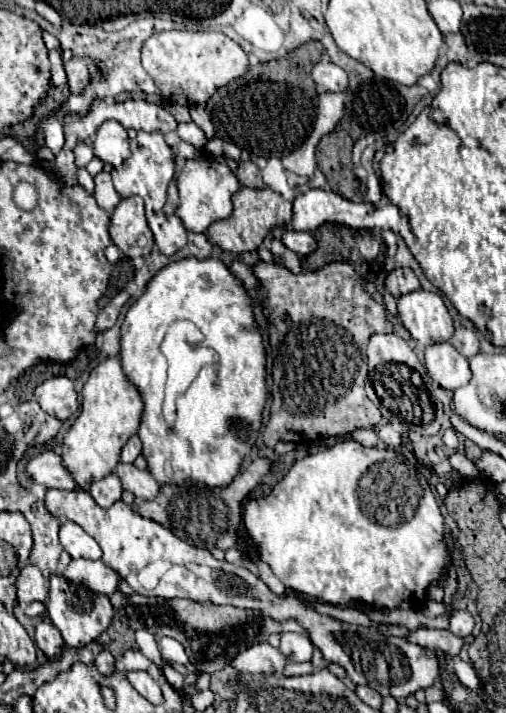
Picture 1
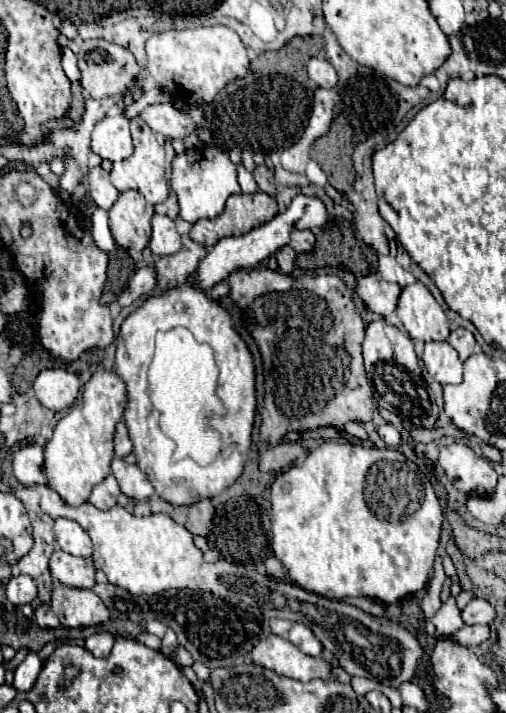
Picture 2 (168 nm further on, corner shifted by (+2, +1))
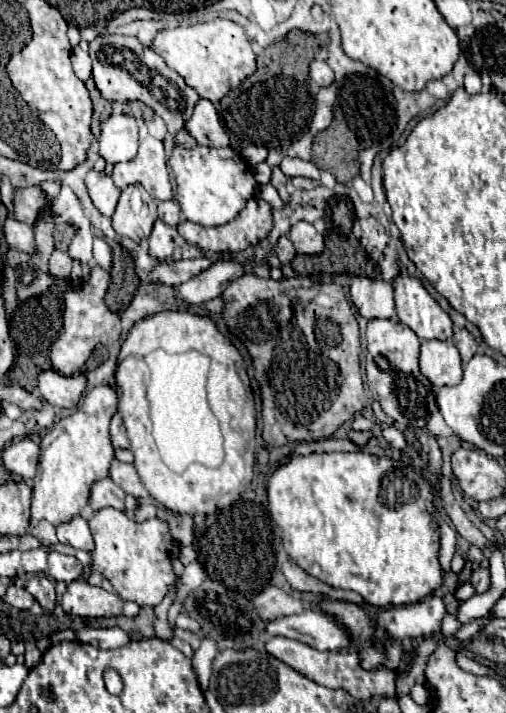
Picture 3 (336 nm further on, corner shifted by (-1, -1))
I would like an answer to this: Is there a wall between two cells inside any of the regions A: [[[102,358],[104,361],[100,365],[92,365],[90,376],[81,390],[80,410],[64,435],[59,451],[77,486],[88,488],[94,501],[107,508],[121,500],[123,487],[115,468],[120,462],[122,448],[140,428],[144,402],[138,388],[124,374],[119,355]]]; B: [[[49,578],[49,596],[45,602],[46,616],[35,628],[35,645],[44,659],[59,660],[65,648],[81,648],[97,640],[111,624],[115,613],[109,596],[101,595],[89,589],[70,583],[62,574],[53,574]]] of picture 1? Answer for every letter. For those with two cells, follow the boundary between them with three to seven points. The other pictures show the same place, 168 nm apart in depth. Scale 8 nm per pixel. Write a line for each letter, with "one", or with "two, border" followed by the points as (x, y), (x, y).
A: two, border (114, 472), (112, 471), (104, 476), (95, 478), (88, 487)
B: two, border (46, 616), (59, 632), (66, 646)

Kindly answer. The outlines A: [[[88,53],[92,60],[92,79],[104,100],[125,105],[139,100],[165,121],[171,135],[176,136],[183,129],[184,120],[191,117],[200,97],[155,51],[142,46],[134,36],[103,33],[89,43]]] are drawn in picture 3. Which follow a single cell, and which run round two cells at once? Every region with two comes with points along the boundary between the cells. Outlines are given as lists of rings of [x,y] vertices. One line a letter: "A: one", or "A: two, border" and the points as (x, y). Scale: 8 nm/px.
A: one

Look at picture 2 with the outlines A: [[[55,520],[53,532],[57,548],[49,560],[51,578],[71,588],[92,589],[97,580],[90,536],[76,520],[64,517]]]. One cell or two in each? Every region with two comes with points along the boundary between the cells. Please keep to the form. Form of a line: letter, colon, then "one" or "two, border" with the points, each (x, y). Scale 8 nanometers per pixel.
A: two, border (57, 548), (73, 555), (90, 557)

